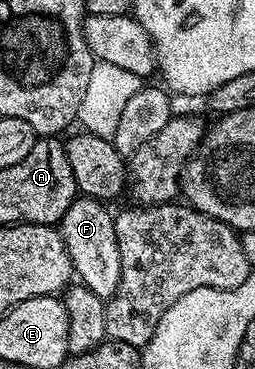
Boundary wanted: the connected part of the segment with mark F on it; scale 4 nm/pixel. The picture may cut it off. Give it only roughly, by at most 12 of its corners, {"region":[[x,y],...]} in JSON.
{"region":[[75,198],[60,230],[81,286],[120,285],[114,215]]}

